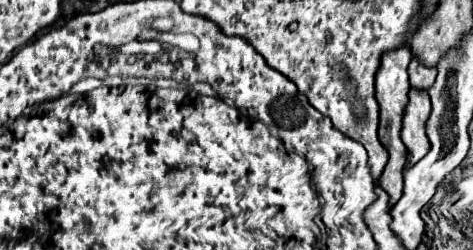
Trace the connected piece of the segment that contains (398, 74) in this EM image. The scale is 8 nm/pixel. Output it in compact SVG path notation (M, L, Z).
M408 45L394 49L394 51L388 51L388 53L384 53L382 65L380 65L378 75L376 75L376 101L380 105L378 139L388 151L388 163L386 163L384 171L378 179L378 185L390 195L390 207L394 207L396 201L402 197L402 187L404 187L402 171L404 171L404 165L406 165L406 147L400 139L400 131L402 131L402 115L404 115L406 103L408 103L408 91L410 91L410 85L408 85L408 63L410 63L410 59L412 59L412 53L410 53Z

